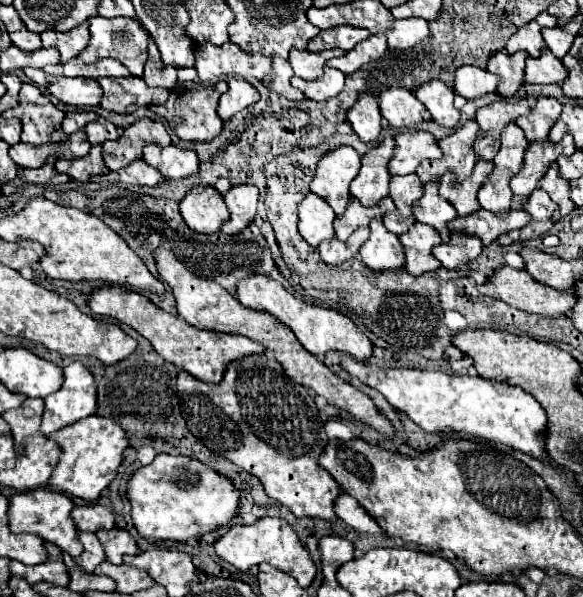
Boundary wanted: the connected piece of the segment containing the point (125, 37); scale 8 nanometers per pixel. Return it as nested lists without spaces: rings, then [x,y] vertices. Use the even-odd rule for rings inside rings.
[[[94,17],[88,21],[90,23],[90,43],[84,51],[80,51],[80,59],[84,63],[96,63],[98,59],[104,59],[104,57],[112,57],[112,59],[118,59],[120,63],[126,65],[126,69],[140,77],[142,71],[144,71],[144,63],[146,63],[146,39],[148,39],[148,31],[134,23],[132,19],[126,19],[126,17],[114,17],[114,19],[102,19],[102,17]]]

